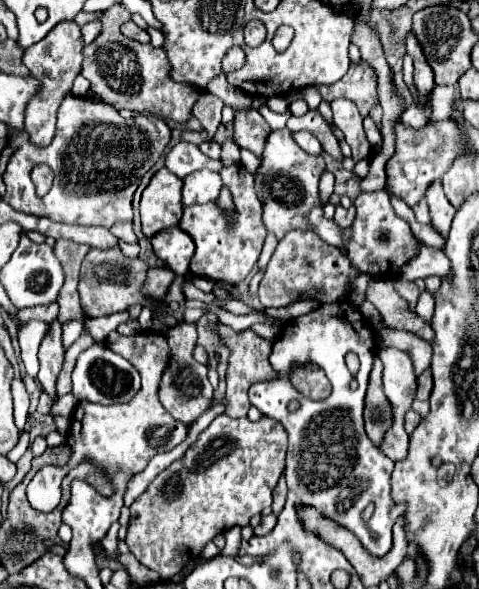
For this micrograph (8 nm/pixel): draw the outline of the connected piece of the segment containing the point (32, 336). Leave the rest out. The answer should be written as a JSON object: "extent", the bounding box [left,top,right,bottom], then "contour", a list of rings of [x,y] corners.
{"extent":[20,320,49,378],"contour":[[[32,320],[28,322],[28,326],[20,326],[20,350],[22,350],[22,360],[26,364],[26,373],[32,378],[36,378],[38,374],[38,346],[44,338],[44,334],[48,332],[49,326],[45,322]]]}

